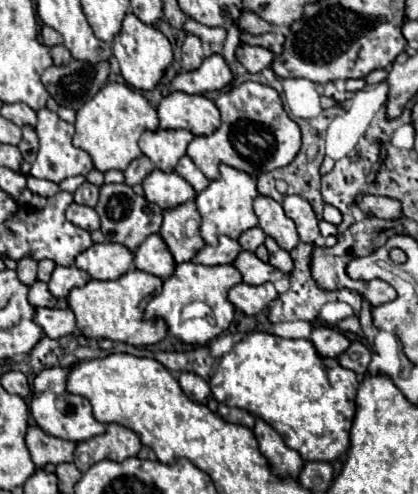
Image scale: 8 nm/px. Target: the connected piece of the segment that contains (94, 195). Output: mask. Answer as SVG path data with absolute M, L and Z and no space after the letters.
M83 182L77 190L75 190L75 202L77 204L85 204L85 206L97 206L99 202L99 186L91 184L91 182Z

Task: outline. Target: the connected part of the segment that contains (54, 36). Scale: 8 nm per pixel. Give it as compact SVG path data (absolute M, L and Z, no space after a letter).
M43 26L41 36L43 36L43 42L45 42L49 48L51 48L51 46L55 46L55 44L61 44L61 42L63 42L63 40L61 40L61 34L59 34L57 30L49 28L49 26Z

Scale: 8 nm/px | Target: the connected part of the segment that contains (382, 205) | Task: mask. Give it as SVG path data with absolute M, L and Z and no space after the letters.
M361 196L357 200L357 206L361 210L369 210L371 216L377 218L401 218L401 204L393 198L385 196Z

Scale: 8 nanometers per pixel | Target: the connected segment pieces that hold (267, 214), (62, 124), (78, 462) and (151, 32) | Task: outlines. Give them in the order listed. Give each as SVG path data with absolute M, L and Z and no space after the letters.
M257 196L255 198L255 214L259 218L259 226L263 228L263 232L267 236L275 238L275 242L283 250L289 252L299 244L295 222L285 216L283 206L279 202L275 202L273 198L267 198L267 196Z
M41 108L37 112L37 136L39 136L39 154L33 162L33 168L31 168L31 176L35 178L43 178L43 180L51 180L55 184L59 184L61 180L69 178L69 176L77 176L77 174L83 174L87 176L87 172L93 168L93 160L87 152L83 152L81 148L75 148L73 146L73 124L61 120L55 112L51 112L49 108Z
M107 424L105 434L77 442L73 462L81 472L87 472L99 460L121 462L129 456L137 456L139 448L141 440L133 430L119 424Z
M127 14L125 20L123 20L123 32L133 36L137 46L135 50L129 54L125 48L119 50L117 42L115 42L115 50L113 54L117 56L119 60L119 68L121 68L121 76L125 78L125 82L137 90L153 90L155 84L161 80L165 68L173 62L172 46L169 44L169 40L155 28L155 26L147 26L143 24L135 14Z

